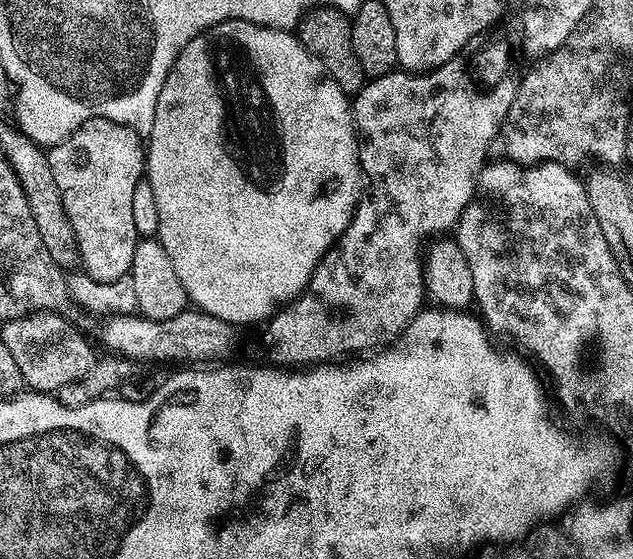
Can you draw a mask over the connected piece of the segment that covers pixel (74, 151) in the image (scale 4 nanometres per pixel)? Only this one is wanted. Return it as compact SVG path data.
M95 117L74 130L71 137L47 150L50 171L54 171L54 183L58 183L58 191L62 191L62 207L66 207L66 215L70 215L70 227L74 227L74 235L78 239L83 272L102 283L122 279L132 272L138 240L133 218L134 187L138 187L145 176L146 165L120 165L116 153L120 153L122 149L136 151L136 144L141 140L141 134L130 127L119 125L105 117Z

